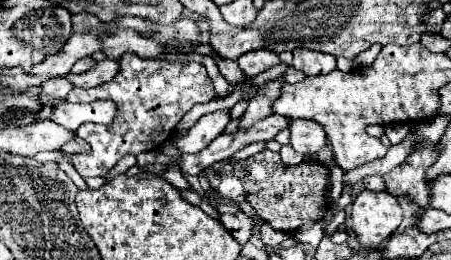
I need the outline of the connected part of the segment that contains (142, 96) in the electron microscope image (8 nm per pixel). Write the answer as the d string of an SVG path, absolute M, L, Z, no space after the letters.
M129 54L119 58L119 72L113 76L113 80L89 90L73 88L67 96L69 102L93 102L97 98L111 98L117 104L117 116L113 120L113 128L103 124L83 124L77 130L77 136L91 146L89 154L81 152L71 156L75 170L83 178L105 176L127 154L137 156L141 152L155 150L171 138L185 112L189 112L195 104L209 102L215 98L215 92L203 64L143 60L135 54Z

